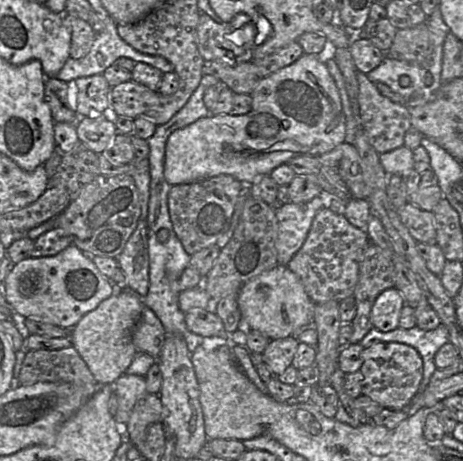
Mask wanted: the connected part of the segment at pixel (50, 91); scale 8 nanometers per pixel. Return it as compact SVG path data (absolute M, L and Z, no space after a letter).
M48 78L44 84L44 97L54 122L76 124L79 119L75 105L69 98L68 83L57 78Z

